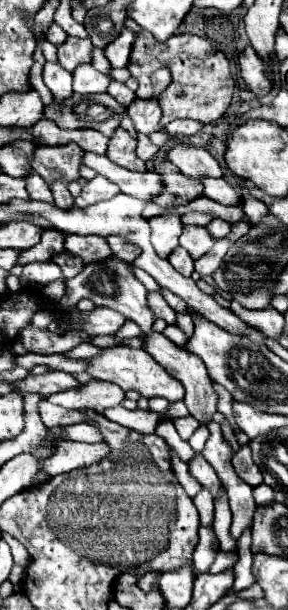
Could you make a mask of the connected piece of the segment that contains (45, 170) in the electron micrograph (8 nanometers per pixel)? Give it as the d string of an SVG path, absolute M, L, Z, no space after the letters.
M78 144L68 146L38 146L34 152L32 168L48 184L52 182L74 182L80 178L84 150Z

